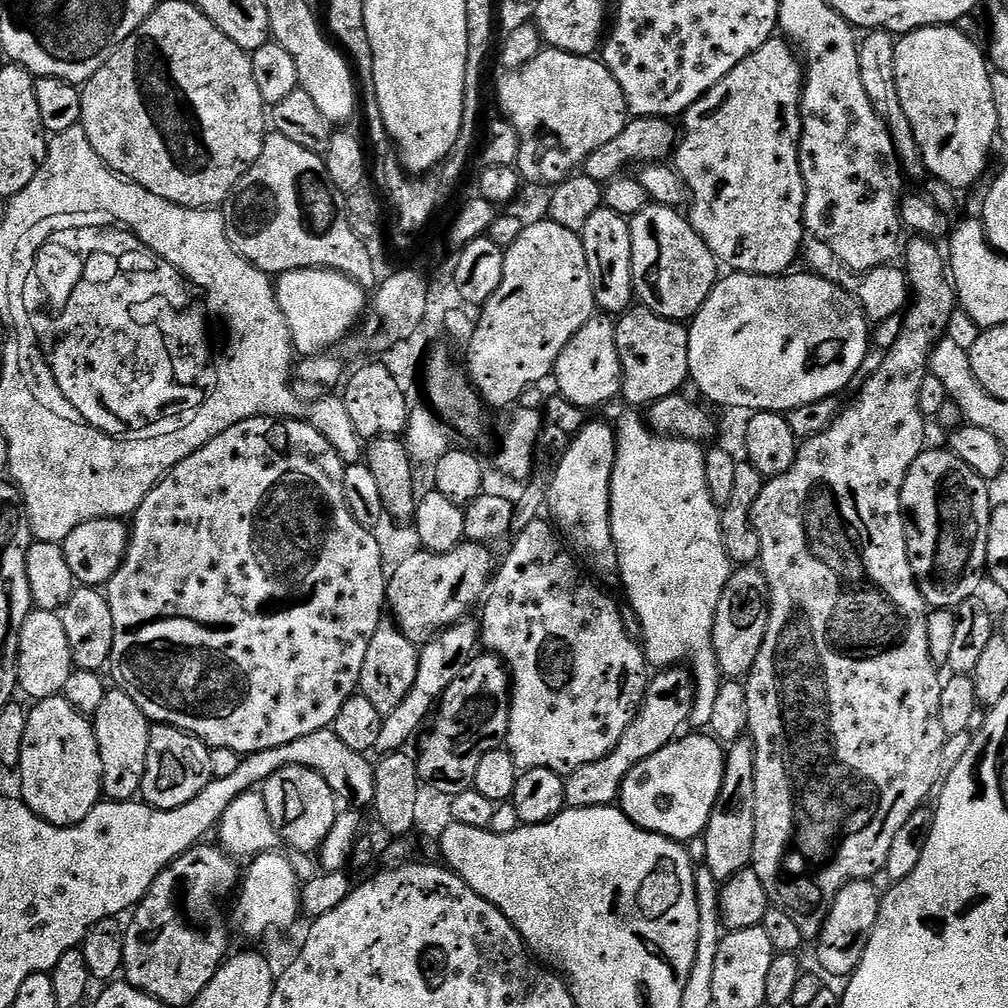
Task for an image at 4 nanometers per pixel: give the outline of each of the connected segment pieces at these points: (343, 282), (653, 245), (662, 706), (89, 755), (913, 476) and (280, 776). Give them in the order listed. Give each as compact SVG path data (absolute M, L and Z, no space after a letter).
M299 268L282 272L275 277L274 287L276 301L292 335L293 349L304 358L327 353L339 340L347 341L370 304L365 288L358 281L333 268Z
M647 203L635 216L632 225L632 290L635 299L648 311L667 320L677 322L691 321L702 310L706 298L714 290L718 279L718 261L716 255L706 246L706 242L692 229L692 221L683 211L667 208L661 204Z
M673 666L660 670L649 679L644 702L632 720L632 724L622 734L618 746L610 750L598 762L590 762L578 770L567 773L564 782L564 802L570 808L606 808L617 803L620 787L638 762L658 754L667 744L681 735L683 724L687 725L692 718L692 703L696 701L696 686L692 673L687 667Z
M63 695L51 696L39 701L33 708L36 709L31 709L28 712L26 738L22 738L22 754L20 755L20 767L18 769L18 775L20 775L20 784L18 780L19 795L24 803L28 805L29 810L36 816L41 816L47 824L56 824L59 828L68 828L71 824L80 824L86 818L86 814L90 814L90 810L94 810L94 806L101 803L104 787L102 782L102 758L98 754L98 742L96 741L96 730L93 721L87 715L80 713Z
M925 450L920 453L920 457L910 466L910 470L906 474L906 478L902 482L902 490L900 491L900 506L906 513L907 519L910 521L910 527L907 529L908 534L908 557L910 558L910 566L912 573L916 579L916 586L920 589L922 598L929 609L932 610L956 610L959 609L963 600L973 599L977 595L976 592L980 588L980 583L986 580L986 569L988 566L988 527L990 526L990 518L992 517L993 506L988 497L988 483L983 476L979 476L974 470L970 470L970 466L966 466L966 462L962 462L951 450L944 452L931 452Z
M286 766L278 770L262 785L266 798L266 810L270 810L270 822L278 830L281 841L294 852L315 853L331 832L338 815L338 798L330 790L326 778L314 770L302 766Z

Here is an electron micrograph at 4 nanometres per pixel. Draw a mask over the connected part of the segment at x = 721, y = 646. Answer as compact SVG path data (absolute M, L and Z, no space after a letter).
M756 566L737 567L726 582L726 590L722 590L712 631L712 649L725 677L744 678L751 672L768 633L768 606L768 583L763 572Z

